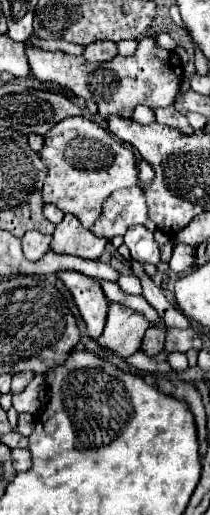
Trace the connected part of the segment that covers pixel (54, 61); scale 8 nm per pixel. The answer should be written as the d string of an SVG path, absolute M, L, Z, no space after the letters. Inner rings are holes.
M142 38L138 50L132 56L116 56L110 62L88 62L80 56L70 56L66 52L46 52L40 48L26 48L26 58L32 74L40 82L54 82L68 88L74 96L82 100L94 100L98 104L98 114L118 114L130 118L138 104L150 108L166 108L176 102L178 84L182 80L182 66L174 52L162 50L152 38Z

